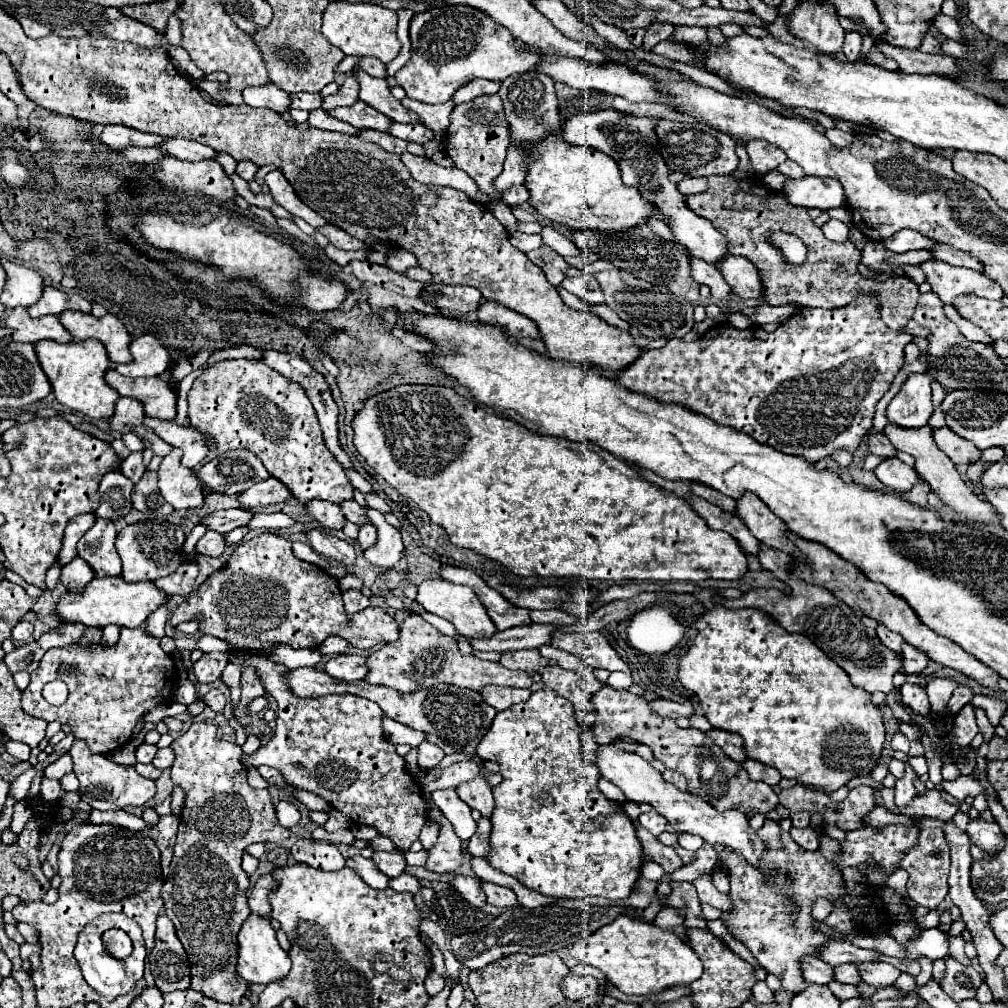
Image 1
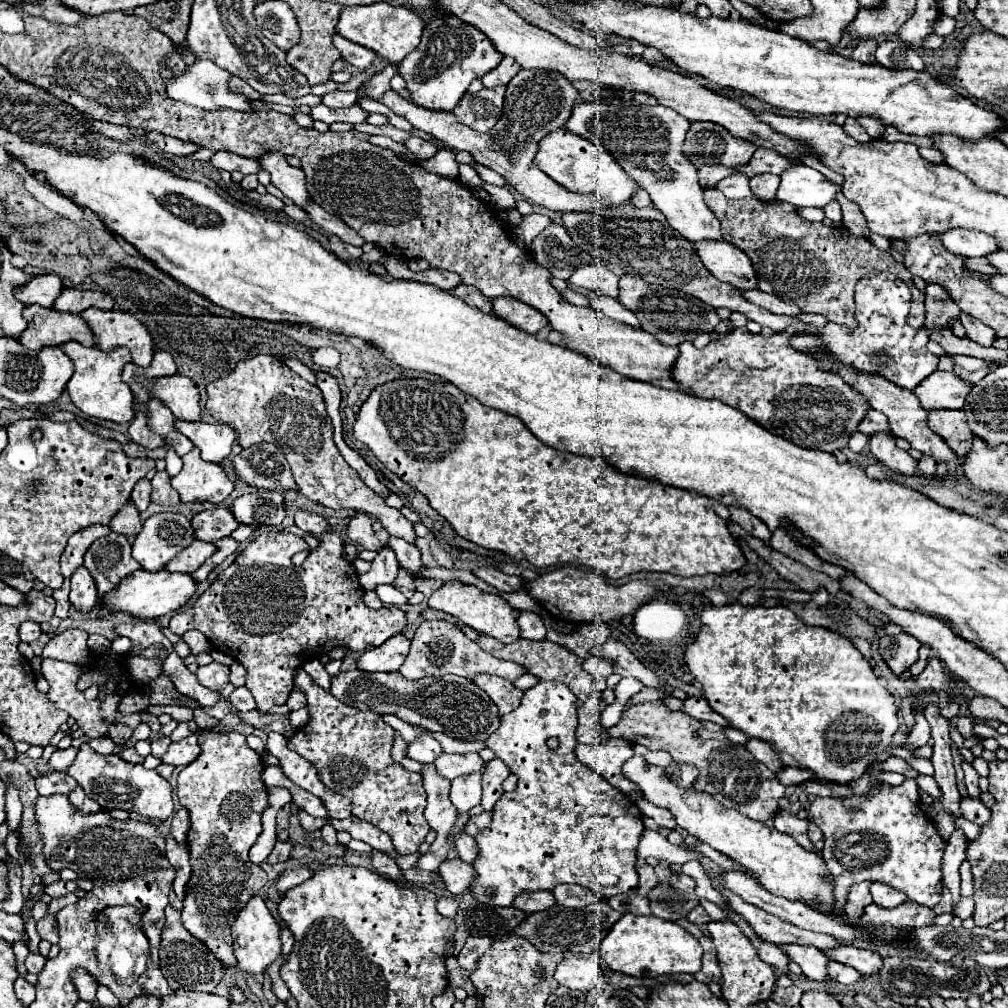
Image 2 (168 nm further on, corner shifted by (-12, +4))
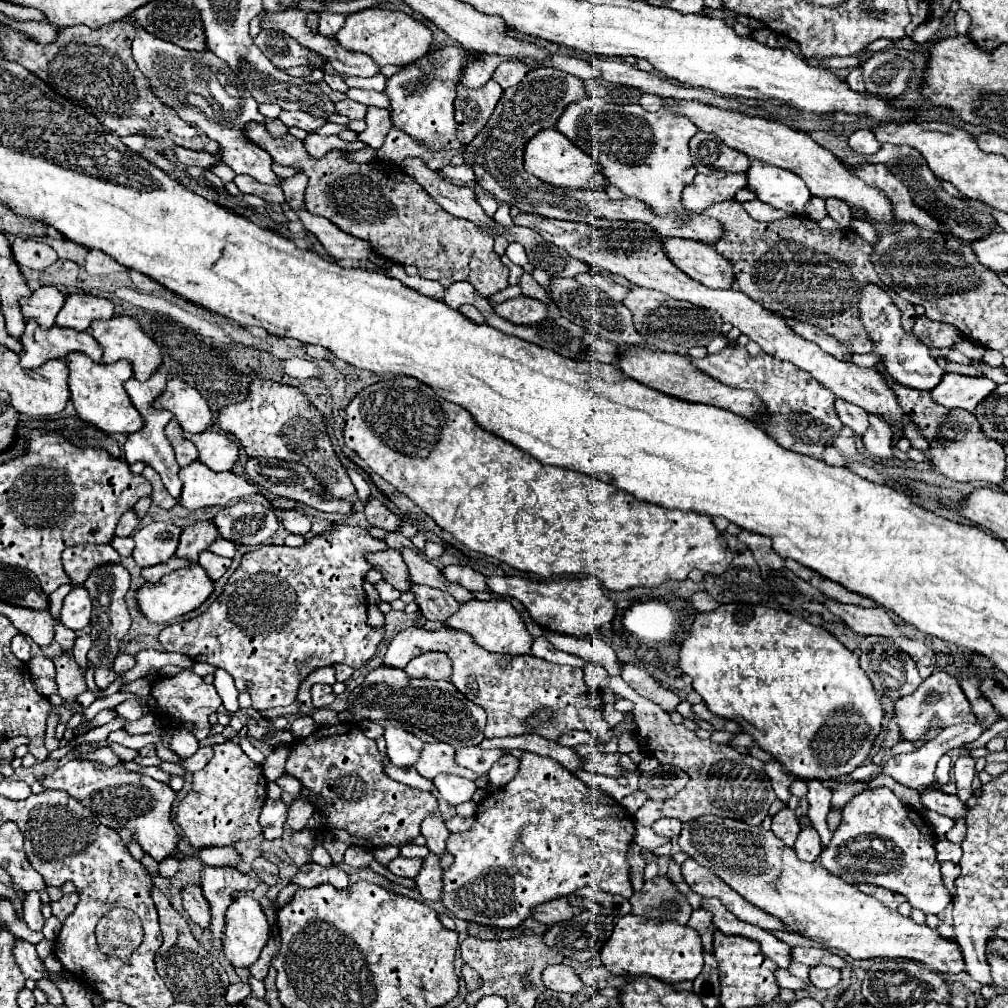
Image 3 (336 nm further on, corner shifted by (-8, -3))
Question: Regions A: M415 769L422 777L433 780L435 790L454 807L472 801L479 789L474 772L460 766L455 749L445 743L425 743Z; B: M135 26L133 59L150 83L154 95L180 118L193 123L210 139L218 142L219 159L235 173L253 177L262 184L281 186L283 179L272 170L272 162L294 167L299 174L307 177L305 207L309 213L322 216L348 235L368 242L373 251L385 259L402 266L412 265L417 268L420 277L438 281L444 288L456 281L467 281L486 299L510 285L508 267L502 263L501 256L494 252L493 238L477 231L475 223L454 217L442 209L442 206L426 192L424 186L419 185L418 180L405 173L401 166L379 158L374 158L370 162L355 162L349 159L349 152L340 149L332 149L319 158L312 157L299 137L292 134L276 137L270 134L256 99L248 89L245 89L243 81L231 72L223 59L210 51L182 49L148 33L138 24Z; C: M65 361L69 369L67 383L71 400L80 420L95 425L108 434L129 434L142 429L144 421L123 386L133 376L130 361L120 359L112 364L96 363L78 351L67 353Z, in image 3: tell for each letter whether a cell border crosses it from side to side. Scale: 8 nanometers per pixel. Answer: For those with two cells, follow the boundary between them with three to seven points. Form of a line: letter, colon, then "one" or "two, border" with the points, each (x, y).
A: two, border (432, 779), (441, 773), (451, 773), (473, 779)
B: two, border (264, 124), (252, 120), (242, 131), (247, 138), (263, 148), (273, 160)
C: one

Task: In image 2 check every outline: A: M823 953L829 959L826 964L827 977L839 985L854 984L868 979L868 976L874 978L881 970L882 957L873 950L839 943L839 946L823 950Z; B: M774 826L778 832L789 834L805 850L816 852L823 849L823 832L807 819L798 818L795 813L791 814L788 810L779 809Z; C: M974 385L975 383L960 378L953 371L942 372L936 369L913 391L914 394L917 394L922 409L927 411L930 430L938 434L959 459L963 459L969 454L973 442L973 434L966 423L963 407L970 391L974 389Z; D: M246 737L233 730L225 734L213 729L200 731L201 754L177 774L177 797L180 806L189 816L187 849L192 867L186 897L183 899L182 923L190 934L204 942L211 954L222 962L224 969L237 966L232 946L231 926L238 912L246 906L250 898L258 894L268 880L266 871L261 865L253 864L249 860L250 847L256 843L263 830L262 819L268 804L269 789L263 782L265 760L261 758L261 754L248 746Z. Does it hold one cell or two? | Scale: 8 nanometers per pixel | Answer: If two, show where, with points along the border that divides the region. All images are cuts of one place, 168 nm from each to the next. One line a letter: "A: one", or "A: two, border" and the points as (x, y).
A: two, border (829, 961), (834, 960), (849, 965), (864, 978)
B: two, border (809, 822), (806, 834), (817, 850)
C: two, border (962, 409), (942, 408), (929, 409), (927, 411)
D: one

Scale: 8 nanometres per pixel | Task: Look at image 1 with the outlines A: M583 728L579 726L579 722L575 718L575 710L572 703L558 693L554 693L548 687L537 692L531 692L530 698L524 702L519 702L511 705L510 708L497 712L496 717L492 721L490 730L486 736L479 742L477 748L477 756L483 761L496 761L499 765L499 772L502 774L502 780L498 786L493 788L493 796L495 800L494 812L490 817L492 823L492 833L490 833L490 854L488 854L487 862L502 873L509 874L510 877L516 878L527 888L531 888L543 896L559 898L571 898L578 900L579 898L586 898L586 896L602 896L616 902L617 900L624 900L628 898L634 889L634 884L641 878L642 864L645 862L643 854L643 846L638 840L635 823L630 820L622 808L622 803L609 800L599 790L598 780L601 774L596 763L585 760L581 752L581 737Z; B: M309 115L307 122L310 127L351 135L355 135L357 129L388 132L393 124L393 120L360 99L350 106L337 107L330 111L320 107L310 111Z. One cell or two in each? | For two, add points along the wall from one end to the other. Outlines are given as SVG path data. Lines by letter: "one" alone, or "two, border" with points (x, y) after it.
A: one
B: two, border (330, 111), (339, 120), (346, 121), (356, 129)

